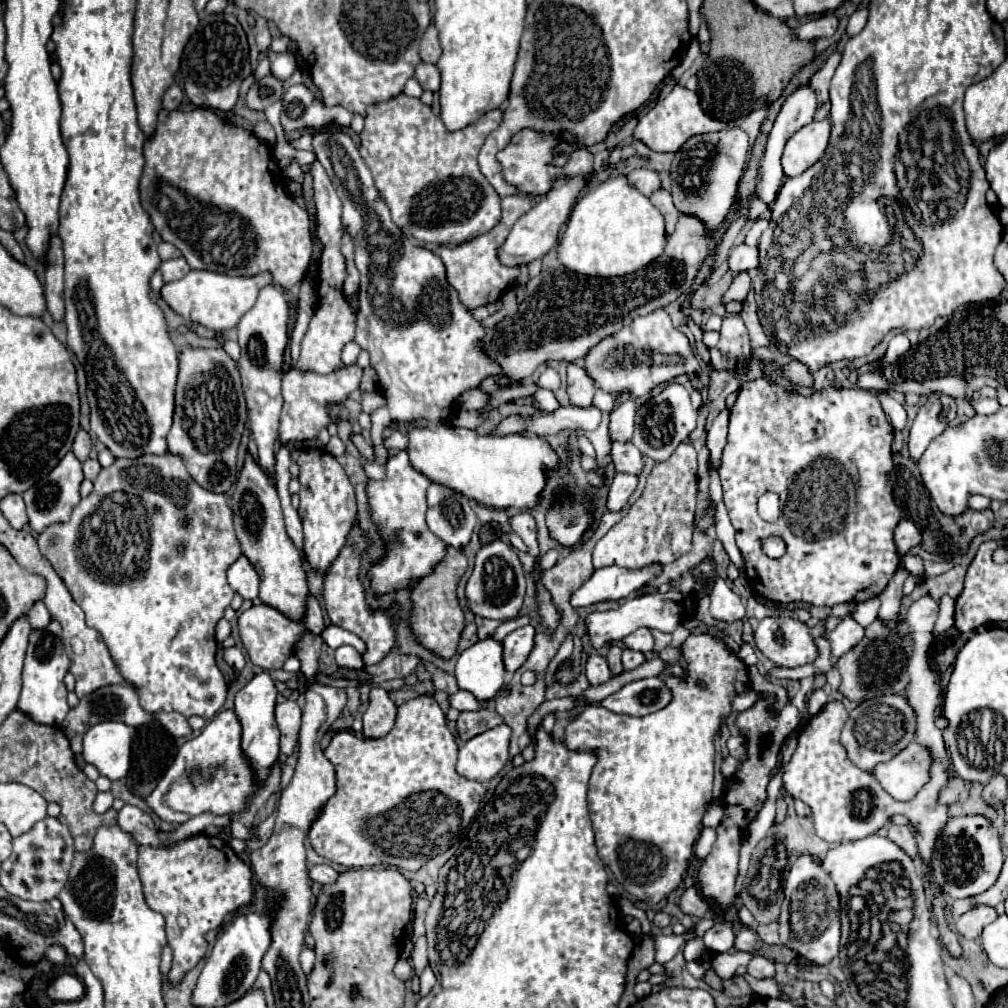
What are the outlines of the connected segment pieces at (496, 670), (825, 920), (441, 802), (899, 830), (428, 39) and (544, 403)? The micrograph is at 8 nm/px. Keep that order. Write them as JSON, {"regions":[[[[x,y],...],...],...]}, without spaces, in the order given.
{"regions":[[[[492,637],[474,643],[458,657],[458,687],[478,697],[478,701],[494,699],[504,685],[504,677],[506,669],[502,663],[502,643]]],[[[810,855],[798,857],[790,869],[790,875],[786,879],[784,903],[782,903],[778,927],[780,927],[782,943],[812,965],[818,965],[818,967],[828,965],[838,955],[838,947],[840,947],[838,891],[832,879],[828,877],[828,873],[822,871],[820,863],[814,863]]],[[[428,695],[410,699],[408,703],[400,705],[396,723],[386,737],[362,739],[352,731],[336,733],[330,741],[330,747],[326,749],[326,755],[336,767],[338,787],[308,833],[316,853],[344,867],[360,869],[390,865],[418,871],[432,857],[448,851],[466,833],[486,793],[480,781],[472,781],[456,773],[456,753],[458,745],[446,727],[446,717],[436,699]]],[[[890,825],[890,829],[888,829],[888,839],[894,841],[894,843],[896,843],[902,851],[906,851],[912,859],[918,855],[914,829],[912,829],[910,825]]],[[[430,25],[420,41],[420,57],[424,63],[436,63],[440,57],[440,41],[438,41],[438,31],[434,25]]],[[[538,389],[538,391],[532,395],[532,399],[538,401],[540,409],[544,409],[544,411],[556,411],[556,409],[560,407],[560,403],[556,401],[556,397],[554,397],[554,393],[552,393],[550,389]]]]}

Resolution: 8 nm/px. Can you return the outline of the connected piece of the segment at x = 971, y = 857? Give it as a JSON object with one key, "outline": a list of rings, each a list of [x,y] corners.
{"outline":[[[982,815],[950,817],[942,827],[942,833],[938,835],[938,841],[934,845],[934,857],[930,859],[934,881],[952,899],[972,897],[990,889],[1000,875],[1002,863],[1004,857],[1000,847],[1000,835],[990,819]]]}

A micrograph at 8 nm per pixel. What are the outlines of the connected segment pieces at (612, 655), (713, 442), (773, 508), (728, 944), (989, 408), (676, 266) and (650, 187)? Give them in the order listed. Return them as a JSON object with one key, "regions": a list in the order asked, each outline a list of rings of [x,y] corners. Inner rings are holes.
{"regions":[[[[610,647],[610,653],[608,653],[608,665],[610,665],[610,671],[612,675],[620,675],[622,673],[622,649],[620,647]]],[[[724,409],[718,413],[718,417],[714,419],[712,427],[708,429],[708,437],[706,437],[706,447],[708,447],[708,467],[720,469],[722,463],[722,451],[726,447],[728,441],[728,417],[730,417],[730,409]]],[[[772,492],[765,493],[758,501],[758,513],[762,519],[774,522],[782,514],[779,496]]],[[[716,923],[712,929],[704,933],[702,939],[712,953],[726,953],[734,945],[734,933],[726,923]]],[[[964,397],[964,401],[970,403],[974,407],[974,411],[980,413],[980,415],[990,415],[990,413],[996,413],[1000,409],[1000,403],[996,399],[986,399],[986,397],[970,399],[970,397]]],[[[682,215],[662,257],[622,277],[584,277],[564,267],[540,273],[528,281],[528,293],[518,305],[518,313],[486,331],[486,353],[516,381],[532,375],[538,365],[550,359],[568,363],[582,359],[600,339],[614,335],[634,317],[666,307],[690,291],[710,249],[704,233],[704,225],[696,217]]],[[[642,167],[642,169],[632,169],[628,175],[628,181],[644,195],[644,197],[650,197],[654,191],[660,189],[660,177],[656,171],[648,169],[648,167]]]]}

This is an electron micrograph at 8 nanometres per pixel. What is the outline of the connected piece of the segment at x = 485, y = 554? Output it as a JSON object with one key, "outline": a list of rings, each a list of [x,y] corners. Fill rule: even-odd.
{"outline":[[[496,539],[494,543],[488,543],[486,547],[482,547],[476,553],[474,571],[466,585],[468,605],[474,615],[480,615],[486,619],[496,619],[496,621],[514,619],[514,617],[518,617],[518,611],[522,607],[524,593],[526,593],[526,573],[510,543]]]}

